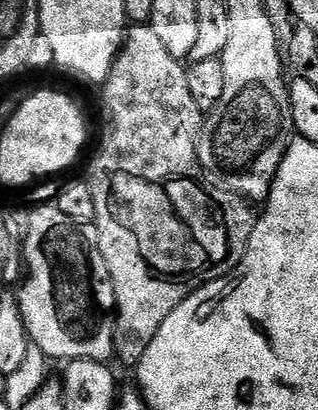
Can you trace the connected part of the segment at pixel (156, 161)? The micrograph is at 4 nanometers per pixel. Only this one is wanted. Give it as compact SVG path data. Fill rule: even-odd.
M139 23L128 28L125 42L122 43L120 51L117 52L117 60L113 62L113 68L111 73L106 77L103 86L100 88L101 91L101 144L97 147L97 152L93 155L93 166L91 167L91 176L88 180L89 188L91 193L95 197L97 202L97 217L95 220L95 226L97 228L97 240L99 241L99 253L103 253L103 261L107 261L107 269L111 273L111 281L113 282L113 288L115 289L115 301L117 302L117 324L115 325L115 341L113 342L113 350L115 352L116 358L122 359L125 363L130 363L130 365L136 365L140 363L143 353L147 353L147 345L151 345L151 341L155 341L155 333L159 333L159 329L163 325L163 321L167 321L167 317L171 317L171 313L175 313L175 309L179 309L179 305L184 301L184 299L200 289L200 287L206 287L211 281L215 281L219 277L228 275L230 271L236 267L237 263L241 259L241 253L244 251L245 246L251 241L251 233L255 233L255 225L259 218L259 211L250 200L243 199L240 197L230 198L230 203L226 202L224 204L225 209L225 220L227 221L227 233L231 237L231 242L234 245L235 250L231 253L217 253L217 257L213 257L213 241L205 241L205 257L179 257L183 253L175 253L175 263L151 263L149 259L157 259L165 255L163 247L153 251L155 245L153 243L137 243L135 239L135 233L131 233L131 229L125 229L123 227L123 221L119 217L119 213L115 209L109 209L107 205L107 189L103 189L103 181L101 179L101 173L107 171L117 171L119 169L124 169L125 171L134 172L137 175L145 175L150 177L159 177L164 173L167 173L167 169L172 172L190 172L199 167L197 161L197 138L201 136L201 125L203 122L203 113L199 109L199 105L195 105L195 100L191 98L191 89L187 85L187 67L184 62L175 57L171 57L171 53L167 53L167 45L163 45L163 40L155 34L155 29L149 26L148 23Z

